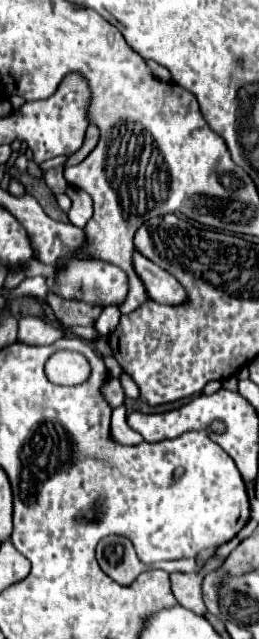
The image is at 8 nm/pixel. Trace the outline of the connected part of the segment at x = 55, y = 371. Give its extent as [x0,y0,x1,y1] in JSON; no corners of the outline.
[45,351,90,386]

